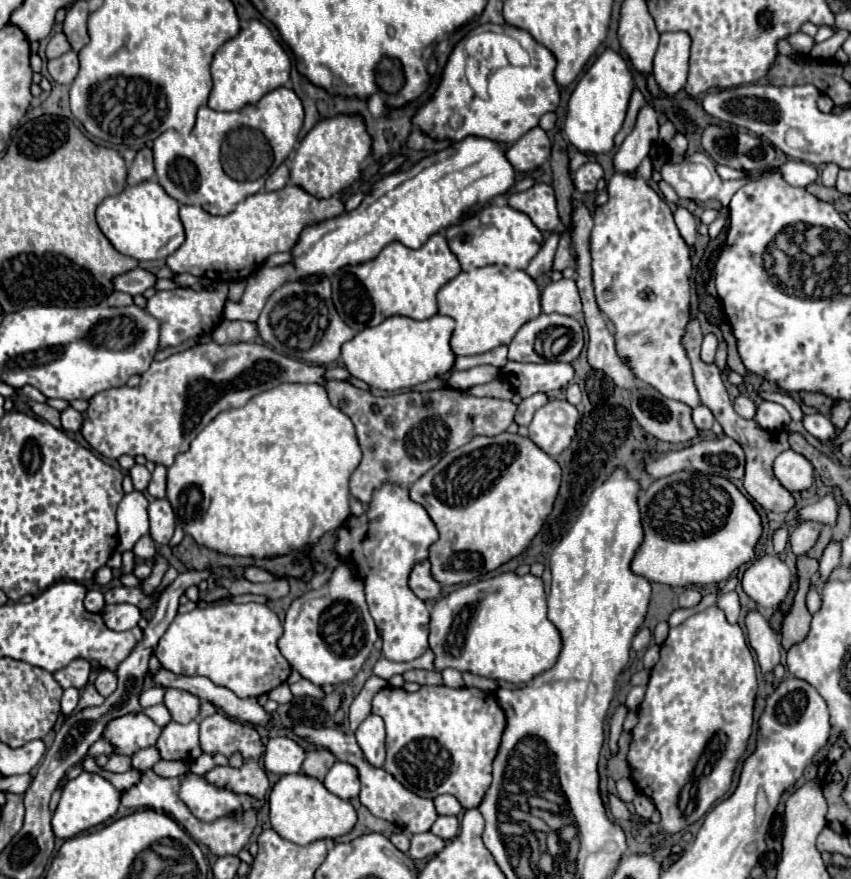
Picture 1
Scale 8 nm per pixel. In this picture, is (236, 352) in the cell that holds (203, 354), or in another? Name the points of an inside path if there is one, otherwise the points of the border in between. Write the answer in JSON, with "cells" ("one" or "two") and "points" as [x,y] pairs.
{"cells":"one","points":[[219,353]]}

